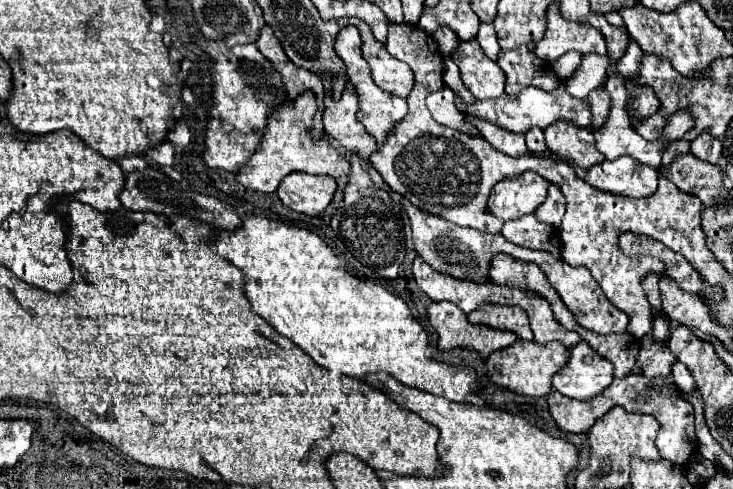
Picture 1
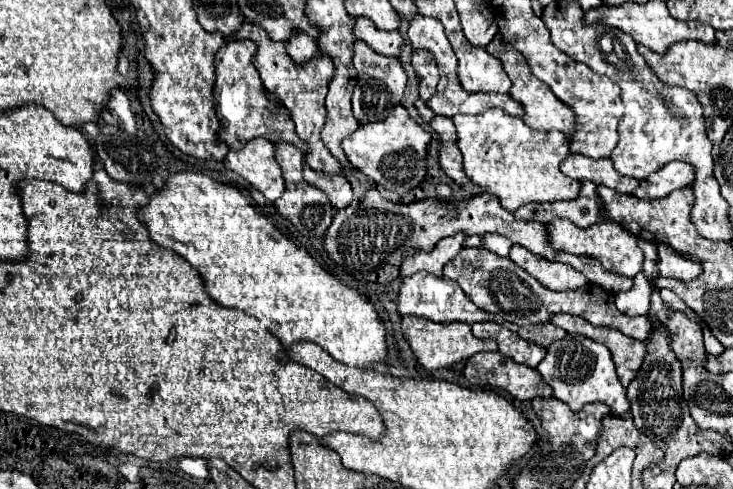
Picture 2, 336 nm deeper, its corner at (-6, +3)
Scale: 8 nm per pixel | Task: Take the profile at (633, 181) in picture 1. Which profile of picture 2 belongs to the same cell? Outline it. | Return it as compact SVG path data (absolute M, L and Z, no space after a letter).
M570 153L562 165L560 165L562 173L570 179L576 181L592 181L596 185L604 185L610 187L618 193L632 193L638 187L636 179L618 175L618 171L614 171L610 159L590 159L586 155L576 155Z

